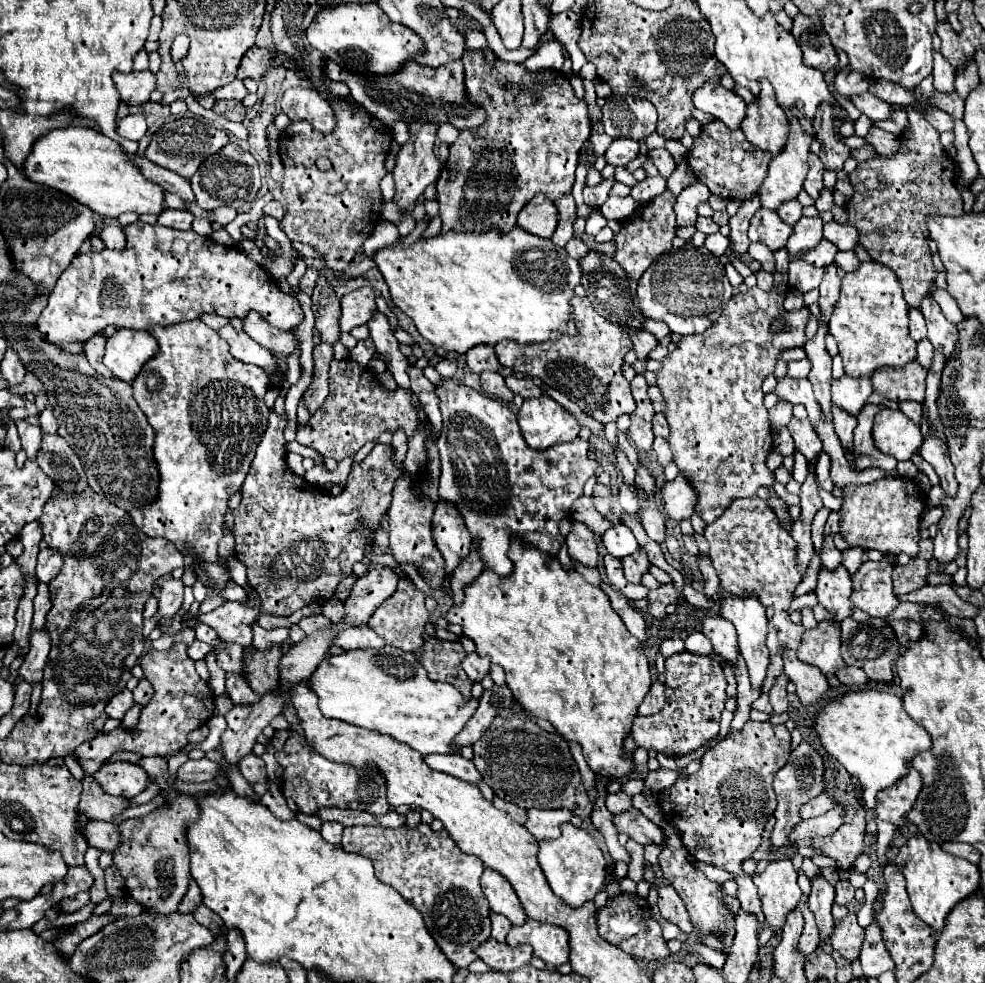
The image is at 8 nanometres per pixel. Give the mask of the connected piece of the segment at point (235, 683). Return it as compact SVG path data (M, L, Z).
M227 675L225 685L227 685L227 693L235 705L255 705L255 701L261 699L251 691L251 687L243 679L243 675Z

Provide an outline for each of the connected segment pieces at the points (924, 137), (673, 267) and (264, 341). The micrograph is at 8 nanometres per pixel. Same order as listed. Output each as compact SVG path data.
M907 107L907 113L909 125L899 137L901 149L897 155L867 159L857 163L857 169L849 173L855 193L847 203L847 223L859 231L861 245L871 259L893 269L907 305L919 309L921 299L931 297L937 279L937 269L931 261L927 243L927 219L929 215L958 217L964 211L961 195L953 183L955 163L939 143L939 133L921 113L911 107Z
M693 243L681 249L661 253L657 261L643 273L637 287L637 299L641 313L669 325L673 333L693 335L703 333L721 315L723 303L733 295L733 287L725 275L725 267L707 247L695 247Z
M251 313L251 315L247 315L247 319L243 319L243 329L261 347L269 349L271 353L281 353L281 355L289 357L297 349L297 339L291 333L283 333L279 329L273 329L271 325L263 323L263 319L259 319L257 313Z

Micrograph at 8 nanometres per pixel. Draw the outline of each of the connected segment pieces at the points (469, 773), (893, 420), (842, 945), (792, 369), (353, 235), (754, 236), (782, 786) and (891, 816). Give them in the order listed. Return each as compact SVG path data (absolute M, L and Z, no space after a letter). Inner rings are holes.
M429 755L429 757L425 757L425 763L431 769L443 771L447 775L453 775L453 777L473 783L473 785L479 785L483 779L481 773L477 771L477 767L473 765L473 761L469 761L461 755Z
M885 407L873 419L873 443L881 453L909 461L923 441L919 427L909 417Z
M849 913L843 921L837 921L835 931L829 937L829 941L835 951L845 955L845 959L853 963L859 957L861 945L865 941L865 929L857 923L857 915Z
M789 361L787 363L787 377L797 377L797 379L805 379L809 375L809 361Z
M335 101L333 109L337 125L329 135L315 131L307 121L291 123L279 135L279 155L285 167L285 179L281 189L287 203L287 213L281 221L281 229L291 243L313 247L323 257L325 269L335 277L335 281L345 283L347 279L363 277L369 269L375 267L375 261L361 253L361 243L369 237L369 233L381 219L379 181L387 175L383 161L387 159L391 147L391 129L385 123L371 117L367 111L351 111L343 101ZM319 157L331 159L333 167L329 171L317 171L315 161Z
M759 209L753 215L751 227L749 227L749 239L753 243L767 245L771 251L779 251L781 247L785 247L791 233L793 233L793 227L783 223L779 215L769 209Z
M801 741L801 745L797 745L789 757L789 761L777 771L775 781L773 781L773 789L777 795L777 809L775 809L775 827L771 833L771 847L769 853L777 853L781 847L789 845L789 835L793 831L795 825L799 825L801 819L801 805L805 805L805 801L811 801L813 797L817 797L819 793L823 793L823 773L825 773L825 763L823 757L815 751L815 747L807 741Z
M911 767L911 773L907 777L903 777L893 787L887 787L877 793L877 805L875 805L877 817L893 823L895 827L905 827L909 823L907 813L909 809L913 809L921 793L921 787L923 787L921 775Z

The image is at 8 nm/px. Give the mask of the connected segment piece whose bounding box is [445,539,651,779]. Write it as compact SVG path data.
M519 539L513 541L511 549L513 549L513 565L515 565L513 575L507 577L507 579L501 579L501 577L493 575L493 571L485 569L485 571L481 573L481 577L479 577L473 585L465 587L465 599L463 599L463 603L461 603L461 605L453 605L453 607L447 611L447 615L445 615L447 621L461 625L461 627L463 627L463 635L467 635L467 637L471 637L471 639L475 641L477 653L479 653L479 655L489 655L491 663L497 663L497 665L501 665L501 667L505 669L505 681L507 681L507 685L511 687L515 699L519 701L519 705L523 707L523 711L525 711L527 715L549 721L549 723L555 727L555 731L557 731L563 739L575 741L575 743L581 745L583 755L585 755L585 761L587 761L587 765L591 767L591 771L593 771L595 775L601 773L603 777L615 777L615 779L623 779L623 777L633 775L633 773L637 771L637 769L635 769L635 759L633 759L633 753L629 753L629 751L625 749L625 739L631 735L631 723L633 723L633 719L637 717L637 709L639 709L639 705L643 703L645 695L647 695L649 689L651 689L649 661L647 661L647 657L645 657L645 653L643 653L641 643L627 631L627 627L625 627L625 623L621 621L621 617L613 611L609 597L607 597L601 589L589 585L579 573L567 573L567 571L559 565L557 559L549 557L547 553L541 553L539 549L523 547L523 543L521 543Z

